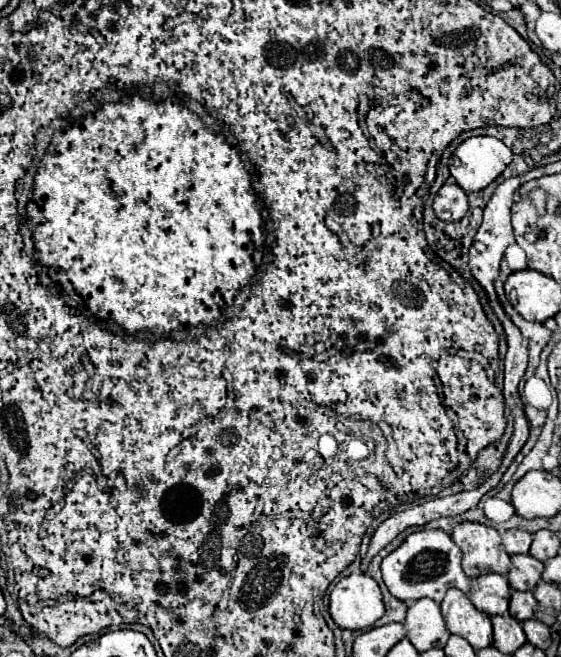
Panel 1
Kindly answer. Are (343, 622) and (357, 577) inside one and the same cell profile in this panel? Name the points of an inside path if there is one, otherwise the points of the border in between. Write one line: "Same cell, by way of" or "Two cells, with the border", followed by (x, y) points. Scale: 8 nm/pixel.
Same cell, by way of (351, 599)

